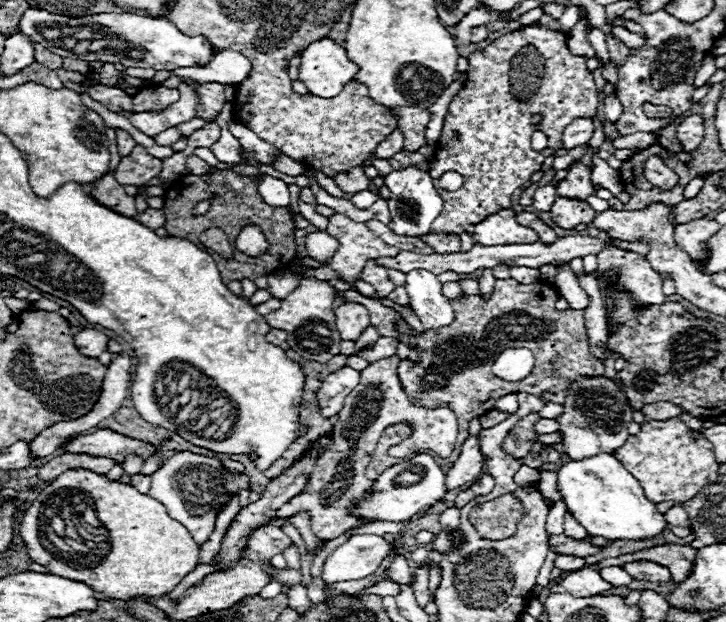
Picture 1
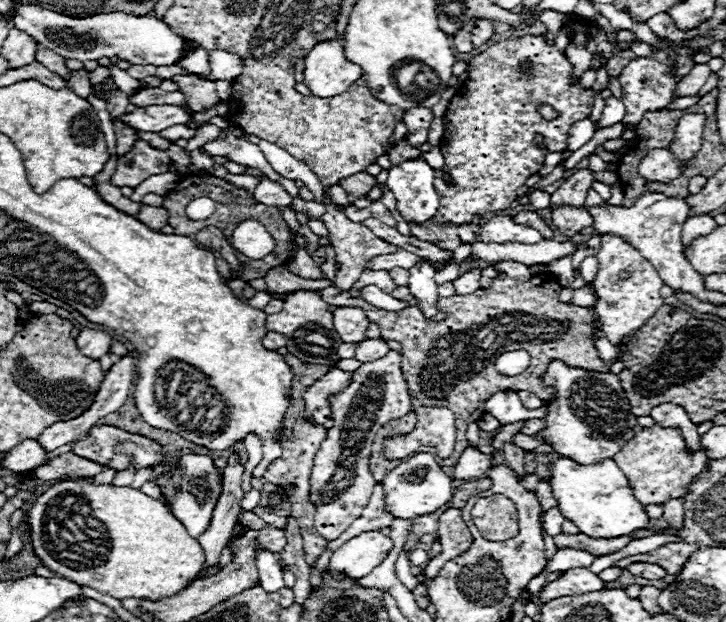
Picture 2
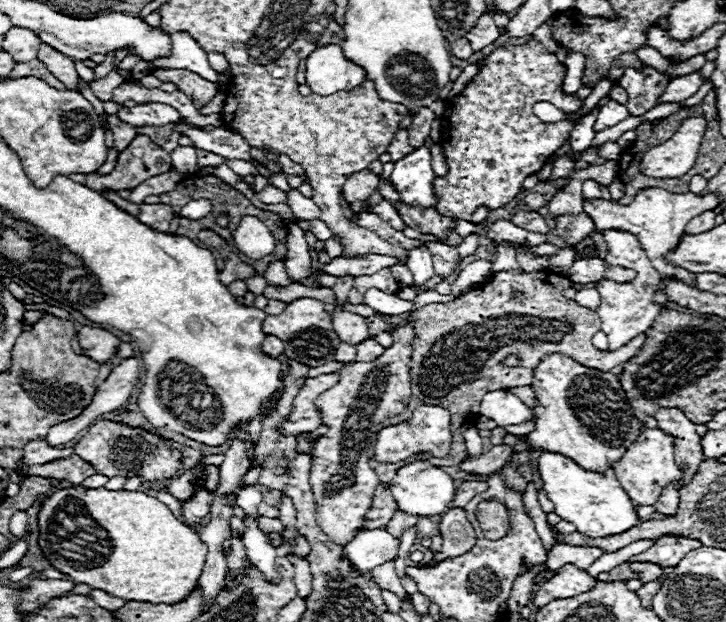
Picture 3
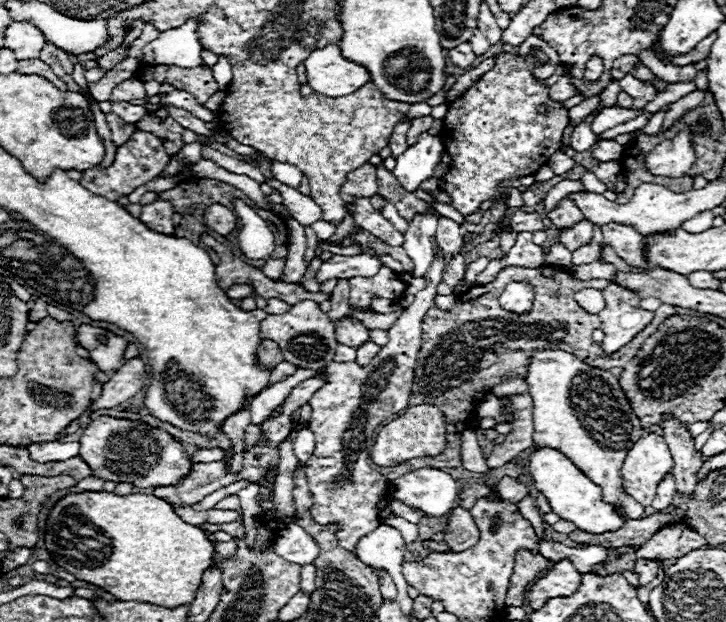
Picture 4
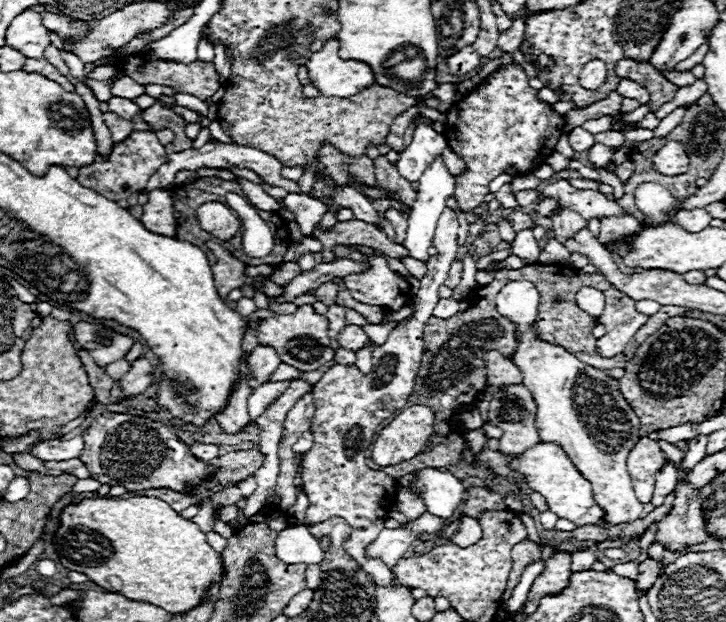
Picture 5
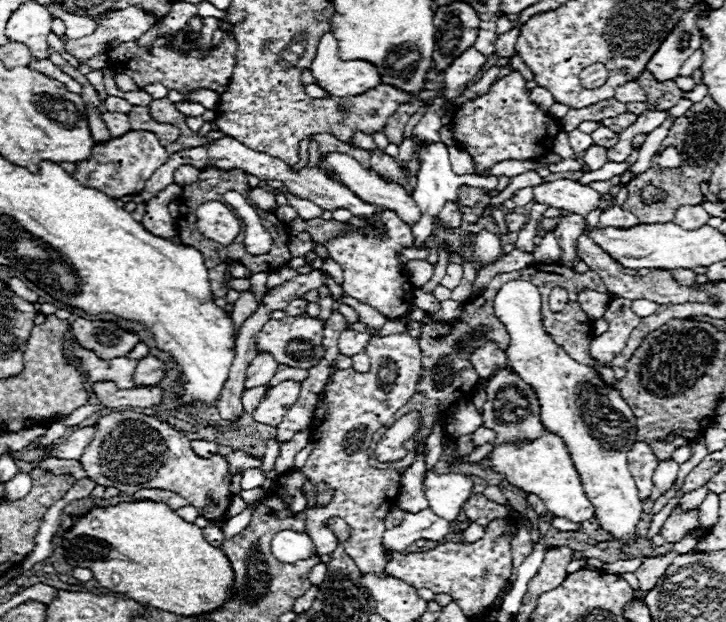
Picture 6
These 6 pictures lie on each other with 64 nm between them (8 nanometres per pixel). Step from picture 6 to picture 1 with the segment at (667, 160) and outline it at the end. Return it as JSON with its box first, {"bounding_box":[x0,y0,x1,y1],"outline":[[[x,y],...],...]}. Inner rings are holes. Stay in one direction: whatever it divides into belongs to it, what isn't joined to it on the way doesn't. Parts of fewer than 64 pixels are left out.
{"bounding_box":[644,116,704,188],"outline":[[[686,116],[677,128],[677,137],[685,152],[694,151],[702,142],[704,137],[704,120],[702,120],[702,116]],[[653,155],[650,157],[644,166],[644,174],[646,171],[646,178],[650,184],[660,186],[660,188],[672,188],[678,184],[678,174],[668,168],[666,164],[660,160],[660,157]]]}

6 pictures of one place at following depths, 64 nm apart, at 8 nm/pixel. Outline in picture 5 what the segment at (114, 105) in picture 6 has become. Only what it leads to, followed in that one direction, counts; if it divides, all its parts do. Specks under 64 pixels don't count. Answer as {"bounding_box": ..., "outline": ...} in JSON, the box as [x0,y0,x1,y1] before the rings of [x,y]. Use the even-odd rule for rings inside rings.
{"bounding_box":[108,96,140,118],"outline":[[[112,96],[110,100],[108,100],[108,108],[110,108],[110,112],[116,112],[118,116],[122,116],[122,118],[132,118],[140,108],[132,102],[132,100],[126,100],[126,98],[116,98],[116,96]]]}

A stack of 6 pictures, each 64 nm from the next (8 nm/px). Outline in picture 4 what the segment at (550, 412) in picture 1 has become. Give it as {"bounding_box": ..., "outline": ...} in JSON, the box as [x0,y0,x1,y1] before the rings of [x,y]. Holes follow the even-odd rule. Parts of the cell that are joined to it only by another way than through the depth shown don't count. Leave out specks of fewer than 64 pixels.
{"bounding_box":[476,394,506,422],"outline":[[[488,394],[488,396],[478,404],[476,414],[478,414],[478,416],[492,416],[492,418],[496,418],[498,422],[506,422],[506,418],[500,416],[500,406],[498,406],[500,400],[502,400],[502,398]]]}

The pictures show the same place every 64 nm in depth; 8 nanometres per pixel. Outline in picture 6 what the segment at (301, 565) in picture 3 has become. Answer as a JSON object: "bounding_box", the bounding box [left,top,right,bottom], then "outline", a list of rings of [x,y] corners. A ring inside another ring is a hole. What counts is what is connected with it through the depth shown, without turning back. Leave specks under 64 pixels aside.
{"bounding_box":[308,563,328,584],"outline":[[[320,563],[310,570],[308,574],[308,580],[310,580],[310,584],[320,584],[322,580],[325,580],[327,575],[328,570],[326,564]]]}

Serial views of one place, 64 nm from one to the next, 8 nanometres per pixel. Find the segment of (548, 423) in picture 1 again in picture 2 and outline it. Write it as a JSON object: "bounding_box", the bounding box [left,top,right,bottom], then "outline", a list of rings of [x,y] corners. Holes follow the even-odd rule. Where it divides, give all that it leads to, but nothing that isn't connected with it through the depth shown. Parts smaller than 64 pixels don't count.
{"bounding_box":[520,418,546,436],"outline":[[[534,418],[534,420],[528,420],[528,422],[520,428],[520,432],[526,434],[526,436],[534,436],[534,434],[538,434],[542,428],[546,428],[546,422],[544,422],[542,418]]]}

